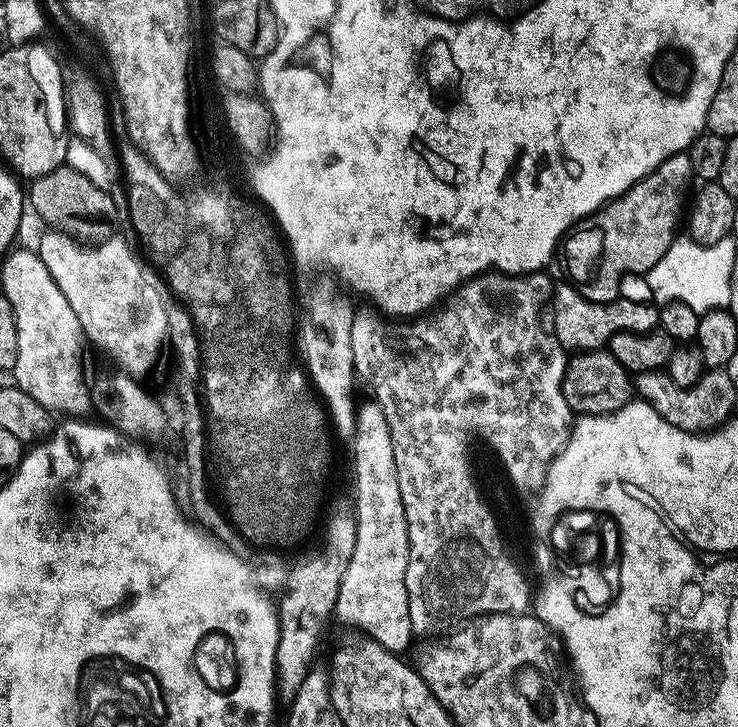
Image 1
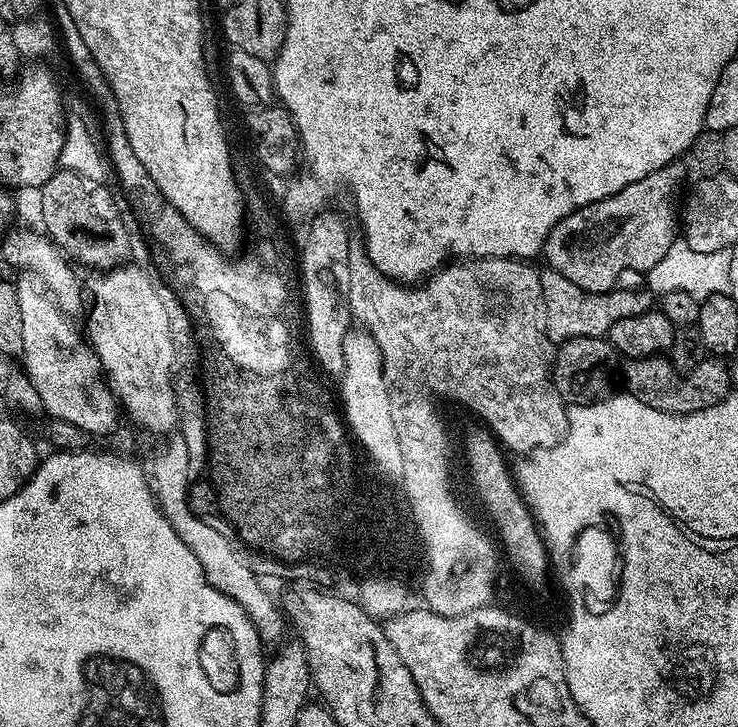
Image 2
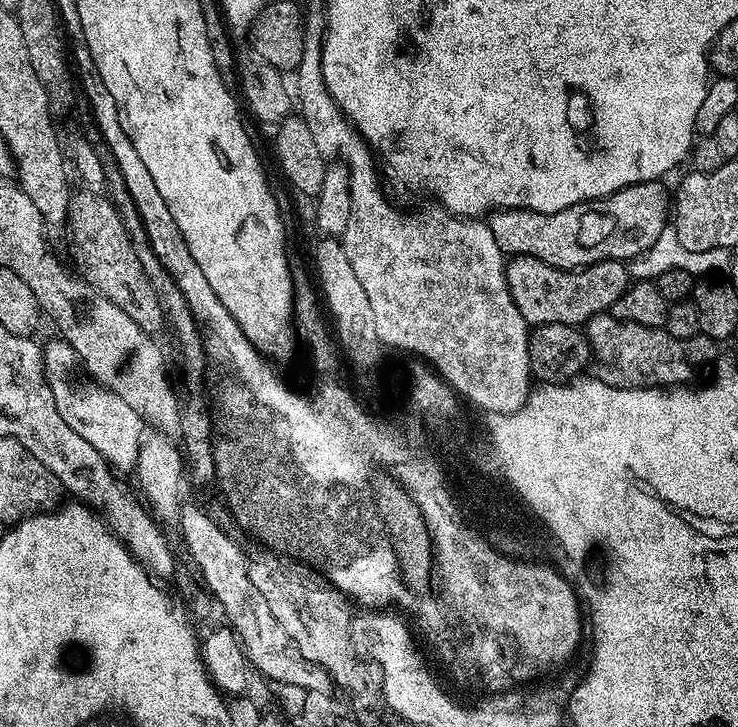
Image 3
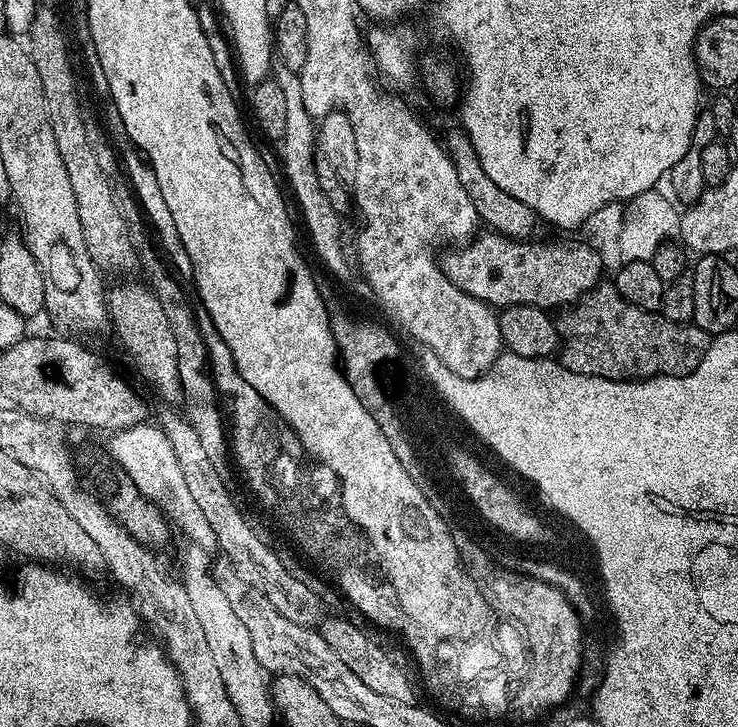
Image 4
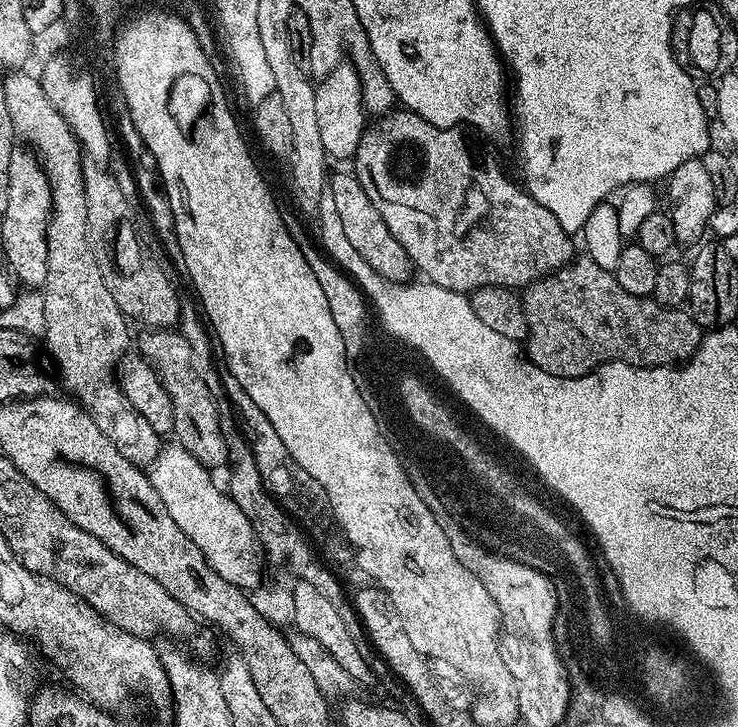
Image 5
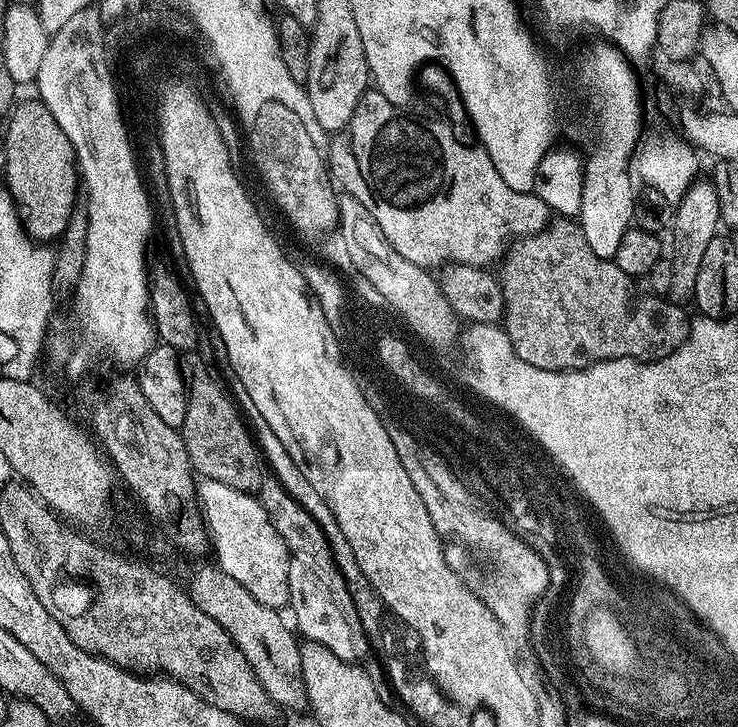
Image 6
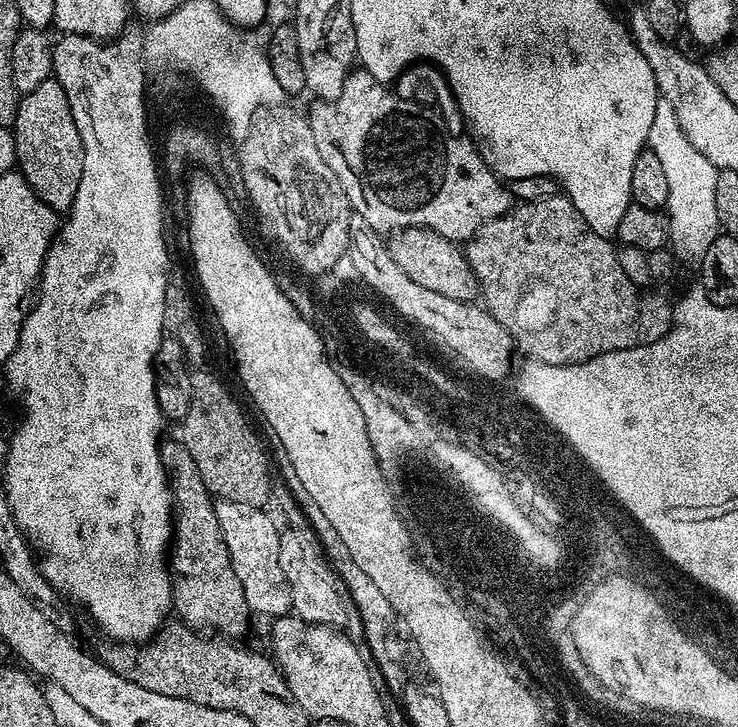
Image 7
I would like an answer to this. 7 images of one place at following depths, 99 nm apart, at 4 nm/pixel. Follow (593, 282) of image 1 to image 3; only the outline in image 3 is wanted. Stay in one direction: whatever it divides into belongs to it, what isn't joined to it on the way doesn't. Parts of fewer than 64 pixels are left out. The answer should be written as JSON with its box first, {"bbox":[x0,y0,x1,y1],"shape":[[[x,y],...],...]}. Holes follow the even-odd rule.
{"bbox":[486,180,670,272],"shape":[[[647,180],[600,200],[559,208],[557,212],[502,208],[491,213],[486,223],[490,234],[494,234],[494,242],[508,258],[533,256],[563,272],[583,270],[607,260],[632,262],[647,254],[662,230],[669,227],[670,192],[662,185],[660,180]]]}

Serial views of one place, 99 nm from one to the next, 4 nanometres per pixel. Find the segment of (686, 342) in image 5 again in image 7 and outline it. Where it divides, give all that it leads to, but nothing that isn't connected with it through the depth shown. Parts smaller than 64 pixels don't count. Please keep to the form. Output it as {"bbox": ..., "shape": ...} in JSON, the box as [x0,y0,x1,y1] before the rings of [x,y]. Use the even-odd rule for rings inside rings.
{"bbox":[466,194,673,366],"shape":[[[563,194],[541,195],[529,204],[517,203],[505,216],[488,220],[467,241],[466,255],[480,283],[483,303],[511,334],[515,347],[533,361],[550,366],[583,364],[604,352],[658,342],[672,328],[673,305],[660,296],[640,297],[634,281],[620,265],[612,240],[594,234]]]}

